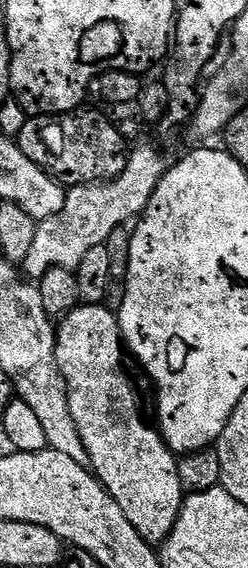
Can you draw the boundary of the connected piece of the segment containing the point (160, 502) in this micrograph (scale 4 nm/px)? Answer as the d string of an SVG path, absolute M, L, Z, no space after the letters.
M105 303L82 304L57 321L58 368L62 372L62 380L66 383L66 397L68 410L72 410L72 422L76 422L76 430L80 430L80 442L84 442L84 450L88 450L89 467L106 487L116 506L124 510L124 518L128 518L128 522L136 526L136 534L140 534L140 538L152 545L161 546L164 541L170 539L172 526L176 526L176 518L182 509L184 493L178 473L179 457L170 451L161 431L154 426L149 428L138 413L134 388L126 381L126 372L122 369L122 327L118 325L117 315L113 311L109 312L106 307Z

